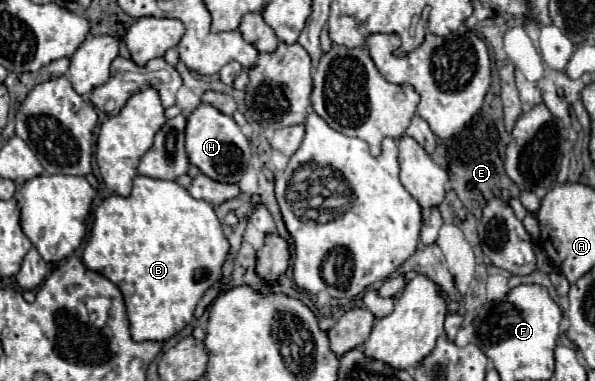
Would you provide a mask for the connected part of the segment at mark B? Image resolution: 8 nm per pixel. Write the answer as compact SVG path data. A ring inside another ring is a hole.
M137 175L129 197L111 195L95 209L83 263L121 289L135 341L167 341L193 319L199 299L219 281L227 253L229 241L211 203L193 199L175 181Z

